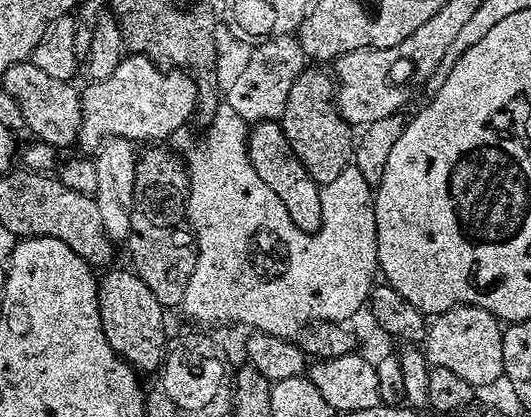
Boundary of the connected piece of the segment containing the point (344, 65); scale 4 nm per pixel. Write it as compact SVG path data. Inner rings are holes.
M392 48L355 50L335 59L334 78L338 83L338 109L345 122L356 128L364 128L369 123L399 115L399 110L408 102L409 87L394 82L390 76L393 65Z

